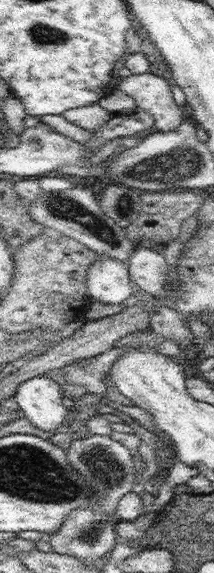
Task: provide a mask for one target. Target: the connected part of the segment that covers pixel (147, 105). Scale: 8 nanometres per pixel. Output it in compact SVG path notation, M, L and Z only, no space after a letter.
M146 72L122 78L116 87L133 97L137 107L152 115L156 129L169 132L189 119L189 112L174 102L170 86L164 78Z

